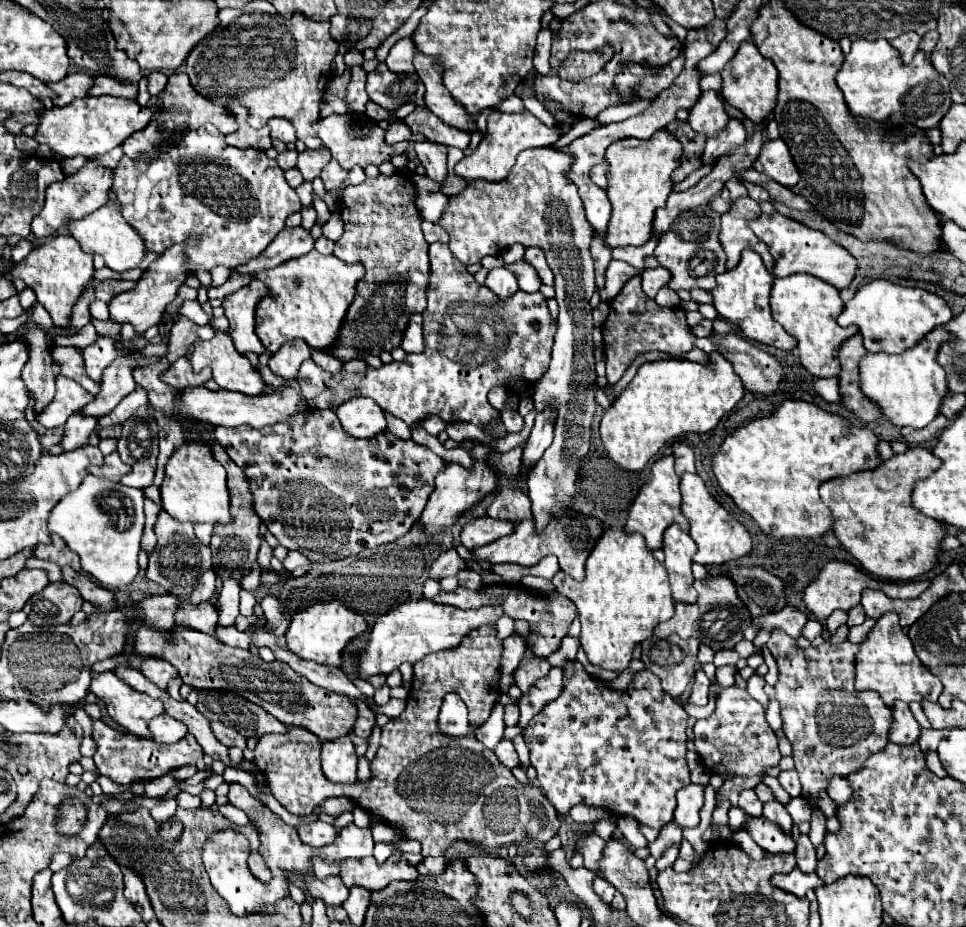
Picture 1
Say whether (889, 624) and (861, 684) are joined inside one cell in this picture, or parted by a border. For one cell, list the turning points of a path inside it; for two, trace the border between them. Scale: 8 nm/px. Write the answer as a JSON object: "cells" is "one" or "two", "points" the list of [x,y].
{"cells":"one","points":[[885,656],[889,667]]}

